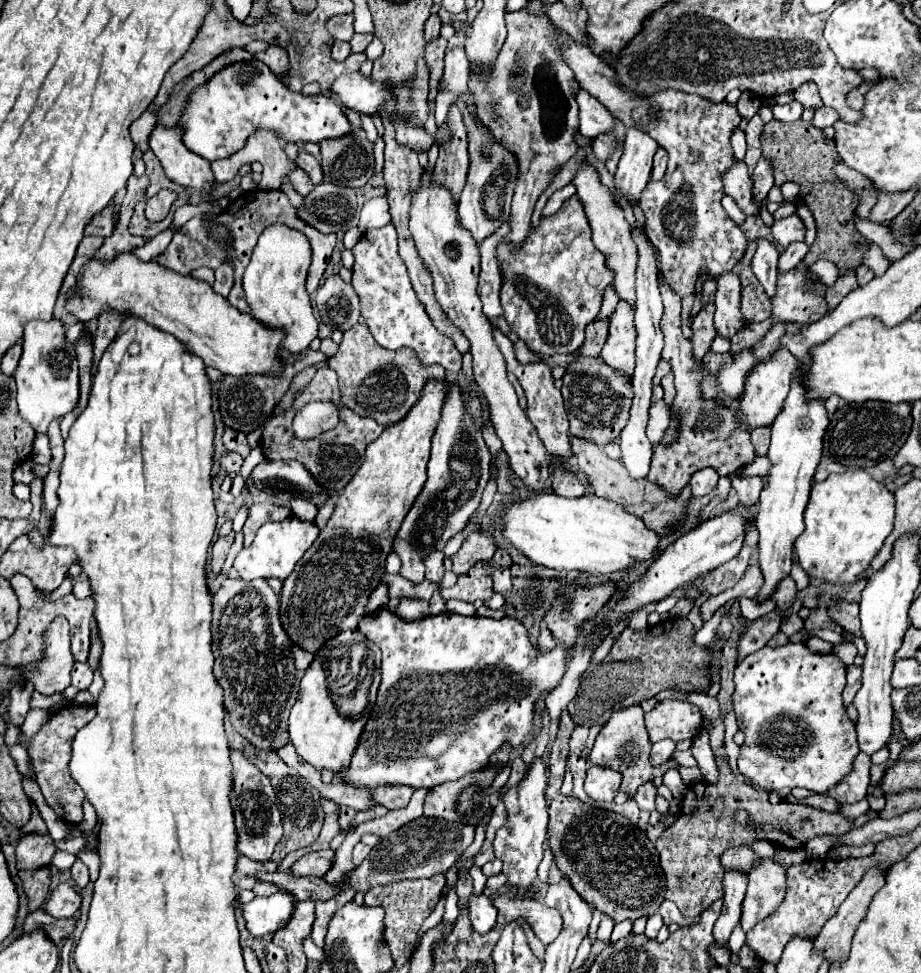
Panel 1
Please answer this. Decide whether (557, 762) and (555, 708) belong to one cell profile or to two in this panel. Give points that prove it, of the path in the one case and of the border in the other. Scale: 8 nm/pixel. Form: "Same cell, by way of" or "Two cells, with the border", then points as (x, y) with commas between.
Two cells, with the border (553, 738), (557, 735), (559, 724), (562, 721), (562, 715), (564, 714), (564, 711), (566, 711)

